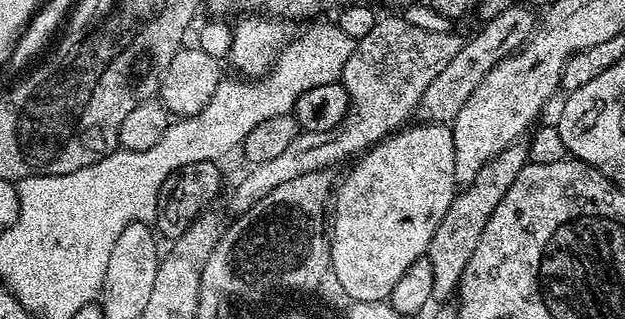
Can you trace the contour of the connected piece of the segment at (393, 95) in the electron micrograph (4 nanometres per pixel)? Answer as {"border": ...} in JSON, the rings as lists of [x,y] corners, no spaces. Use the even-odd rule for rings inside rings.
{"border":[[[379,17],[372,32],[355,41],[352,56],[348,56],[348,64],[344,64],[340,81],[343,86],[352,88],[344,120],[340,120],[332,132],[299,133],[282,155],[268,160],[268,164],[247,169],[230,198],[231,215],[237,216],[252,208],[252,204],[264,200],[268,192],[280,188],[287,180],[296,180],[296,176],[304,176],[304,172],[335,167],[336,162],[345,158],[353,159],[397,131],[405,123],[402,121],[417,111],[420,96],[424,96],[428,84],[444,72],[448,60],[460,52],[462,43],[463,39],[457,38],[454,32],[424,32],[424,28],[408,24],[405,17]]]}

